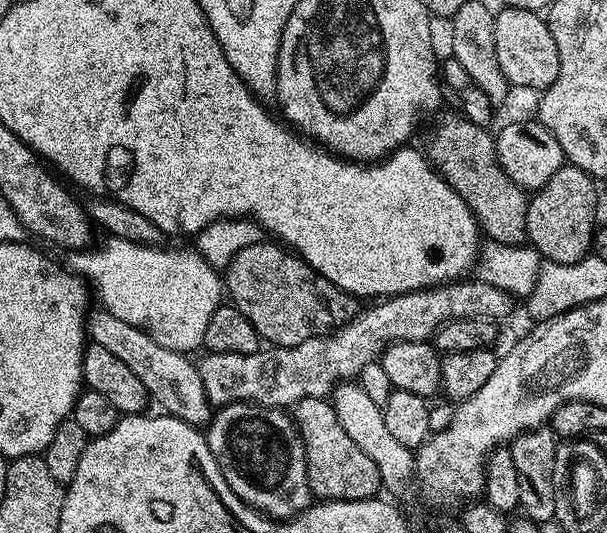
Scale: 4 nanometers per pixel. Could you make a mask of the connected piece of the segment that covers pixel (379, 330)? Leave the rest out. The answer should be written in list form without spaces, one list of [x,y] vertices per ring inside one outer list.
[[[462,279],[432,289],[416,289],[414,293],[400,293],[394,297],[378,300],[370,309],[362,308],[353,320],[323,337],[312,337],[295,347],[262,347],[258,353],[251,355],[231,355],[230,353],[206,352],[205,358],[199,361],[199,370],[205,398],[210,406],[220,407],[236,401],[249,401],[253,405],[269,405],[273,409],[296,407],[303,399],[312,397],[328,398],[338,383],[349,383],[360,378],[367,363],[378,360],[381,352],[396,341],[429,341],[443,323],[450,319],[475,319],[488,317],[490,321],[500,322],[512,311],[514,298],[491,283],[476,279]]]

